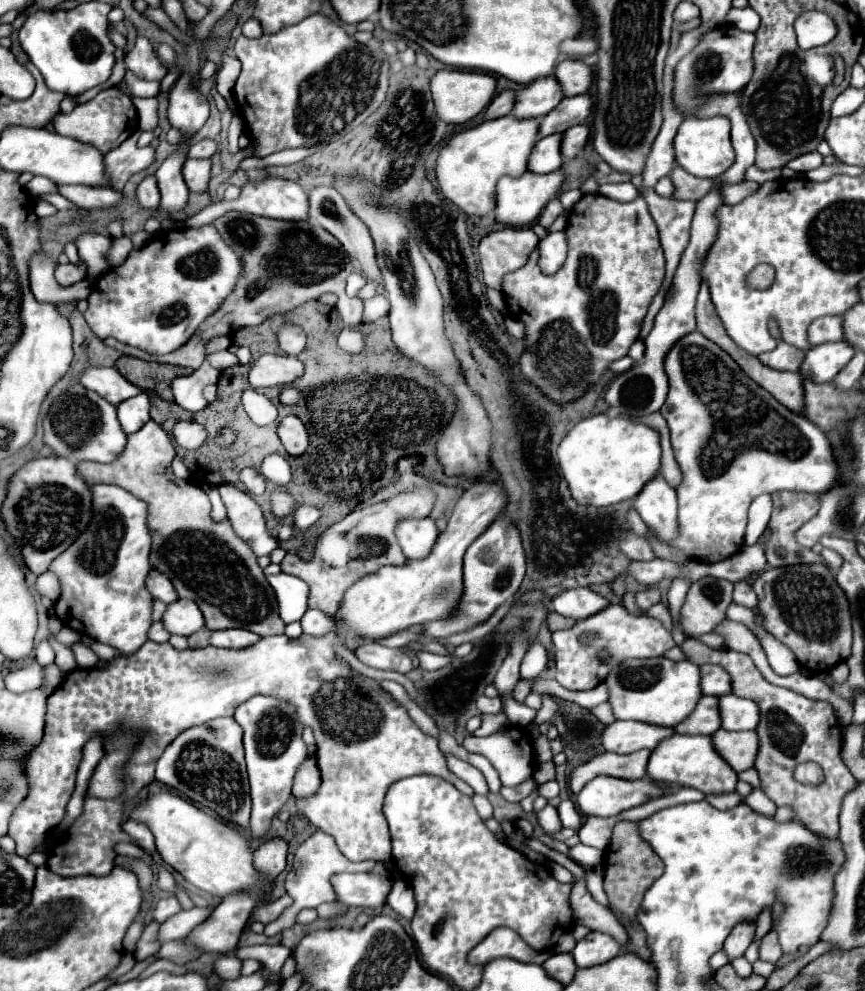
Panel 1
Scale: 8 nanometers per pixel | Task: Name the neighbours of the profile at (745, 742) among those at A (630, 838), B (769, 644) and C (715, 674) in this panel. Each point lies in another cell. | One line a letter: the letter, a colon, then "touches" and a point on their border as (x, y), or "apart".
A: apart
B: apart
C: apart

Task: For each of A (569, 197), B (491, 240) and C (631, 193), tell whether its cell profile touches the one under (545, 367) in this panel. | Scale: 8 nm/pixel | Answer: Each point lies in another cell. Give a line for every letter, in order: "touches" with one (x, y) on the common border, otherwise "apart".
A: touches (575, 203)
B: touches (516, 270)
C: touches (617, 200)

